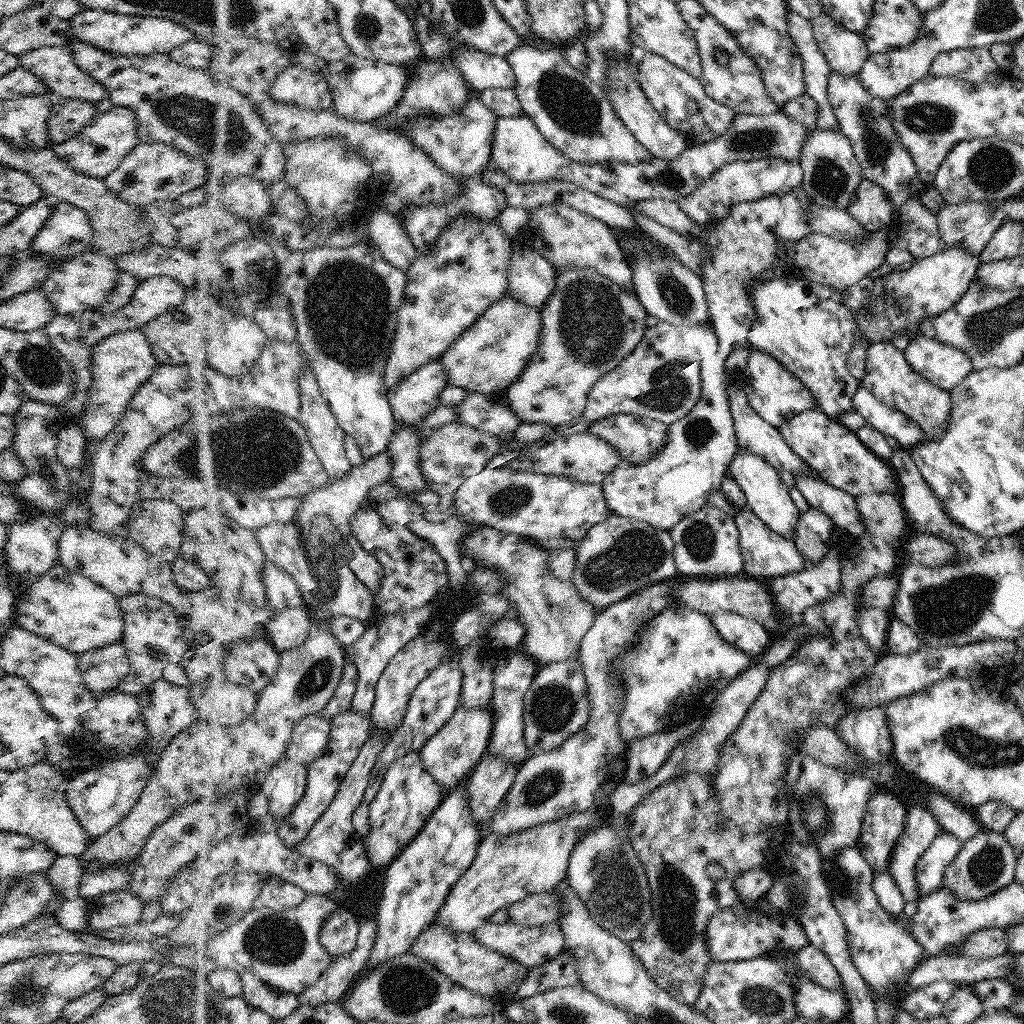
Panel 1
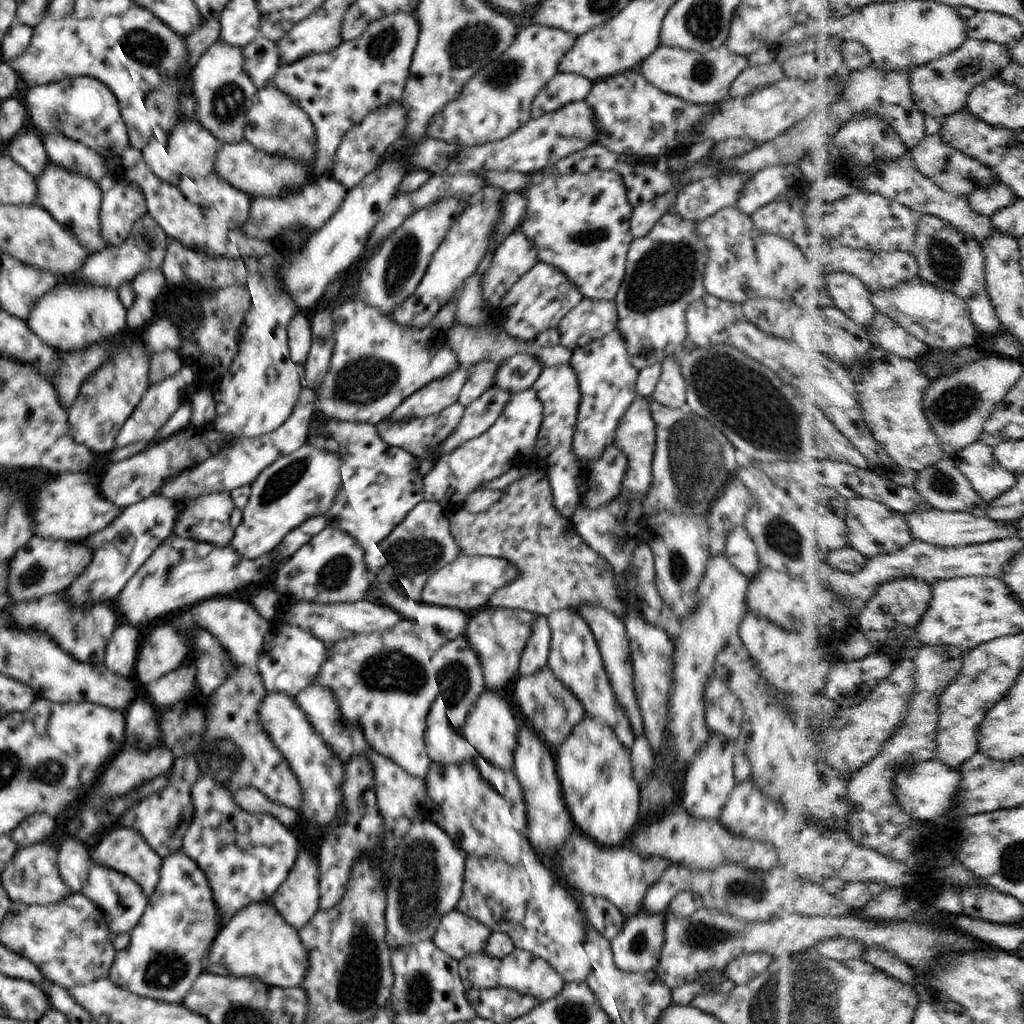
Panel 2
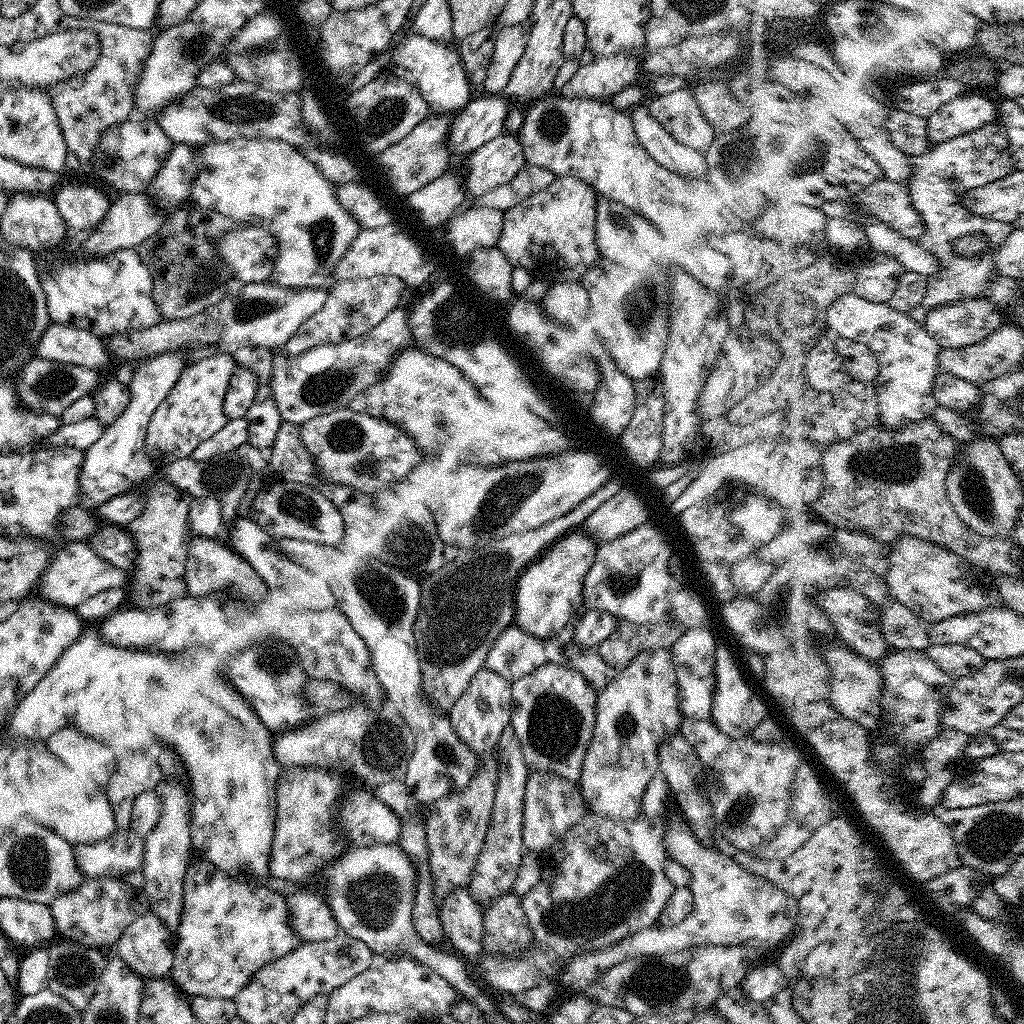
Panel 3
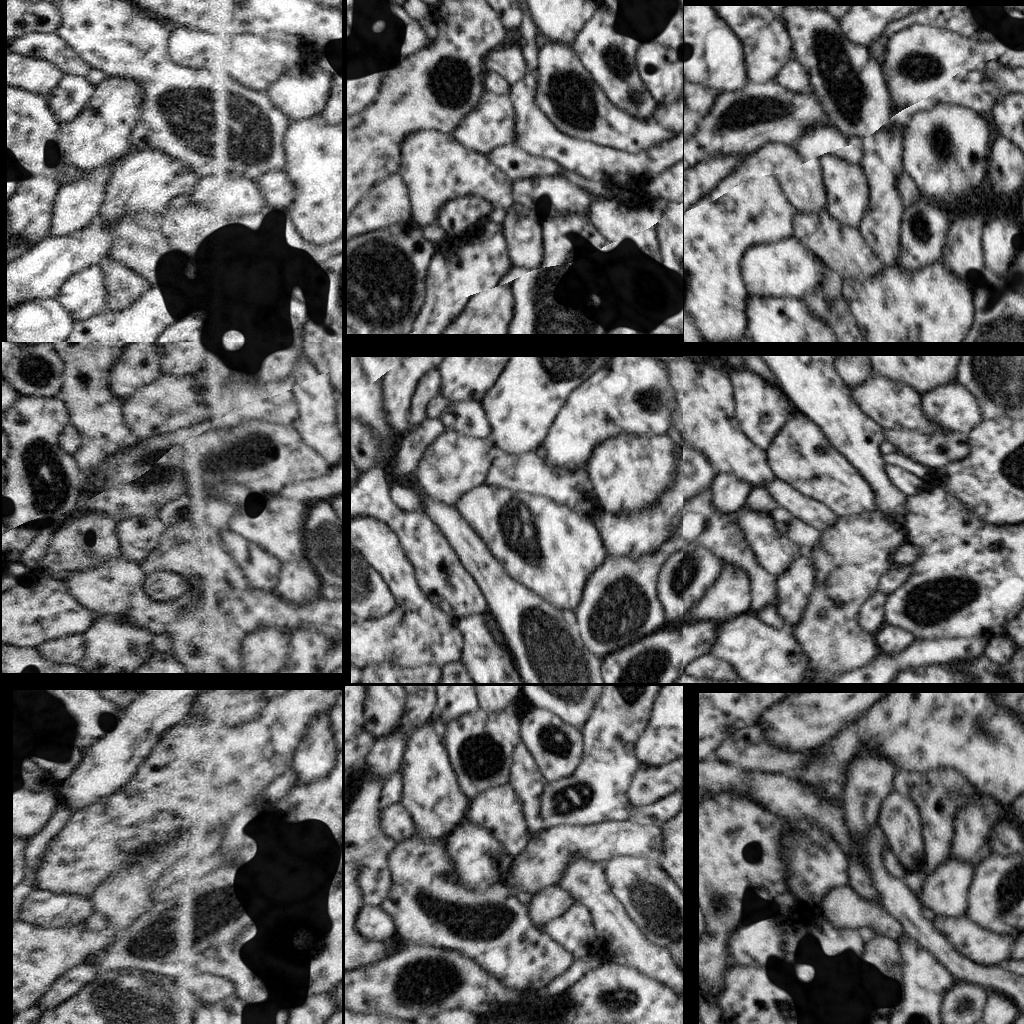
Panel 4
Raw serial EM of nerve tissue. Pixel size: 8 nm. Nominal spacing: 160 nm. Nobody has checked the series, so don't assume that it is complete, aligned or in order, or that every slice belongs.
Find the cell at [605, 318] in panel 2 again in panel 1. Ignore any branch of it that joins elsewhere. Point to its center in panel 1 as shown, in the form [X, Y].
[410, 401]

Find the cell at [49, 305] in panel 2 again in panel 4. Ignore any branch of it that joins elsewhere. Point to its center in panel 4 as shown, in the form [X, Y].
[952, 409]

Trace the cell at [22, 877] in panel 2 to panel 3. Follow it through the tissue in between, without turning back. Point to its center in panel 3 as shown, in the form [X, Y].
[34, 865]

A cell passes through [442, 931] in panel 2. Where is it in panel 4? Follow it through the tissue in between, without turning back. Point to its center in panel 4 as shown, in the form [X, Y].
[550, 903]

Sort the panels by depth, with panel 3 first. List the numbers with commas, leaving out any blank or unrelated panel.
3, 4, 1, 2

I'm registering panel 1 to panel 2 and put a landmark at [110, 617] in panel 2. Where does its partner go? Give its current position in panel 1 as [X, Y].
[912, 608]

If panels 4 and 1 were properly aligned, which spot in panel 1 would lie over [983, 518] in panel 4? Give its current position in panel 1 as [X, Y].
[968, 505]

